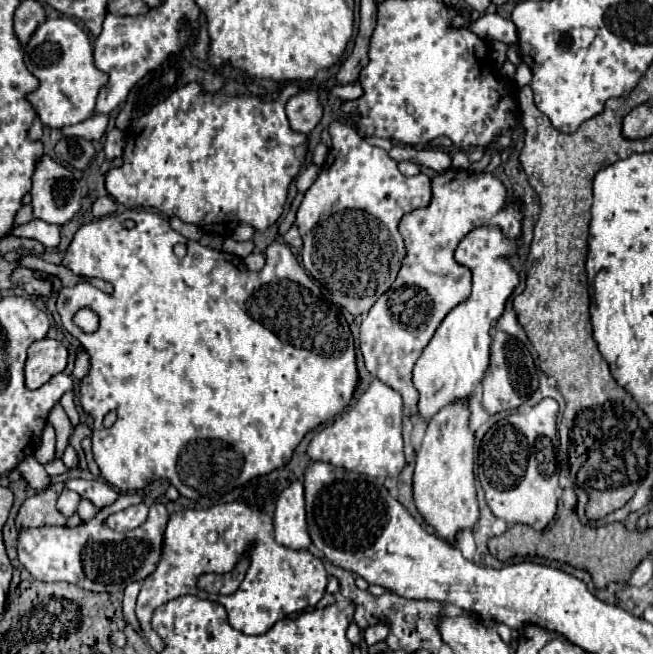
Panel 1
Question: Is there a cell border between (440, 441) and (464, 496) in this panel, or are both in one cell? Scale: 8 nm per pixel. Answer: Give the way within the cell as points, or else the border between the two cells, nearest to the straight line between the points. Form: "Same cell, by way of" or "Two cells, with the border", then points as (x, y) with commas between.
Same cell, by way of (457, 466)

